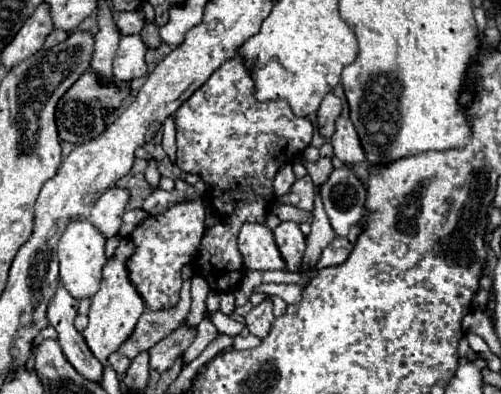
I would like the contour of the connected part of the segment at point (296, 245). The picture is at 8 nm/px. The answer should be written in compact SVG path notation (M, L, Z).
M294 221L280 223L274 229L274 239L278 243L278 251L282 259L286 261L286 271L298 271L306 249L306 237L302 235L298 223Z

